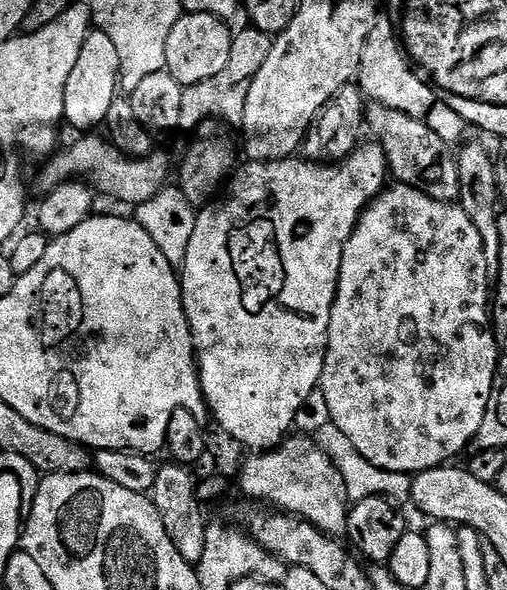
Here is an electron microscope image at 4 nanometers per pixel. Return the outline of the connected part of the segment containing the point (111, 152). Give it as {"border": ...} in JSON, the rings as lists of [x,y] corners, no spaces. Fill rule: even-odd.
{"border":[[[94,133],[87,135],[90,135],[87,139],[76,140],[71,147],[51,154],[43,162],[47,162],[42,167],[42,183],[46,189],[59,187],[67,181],[85,181],[95,192],[103,191],[104,194],[111,195],[112,198],[119,199],[122,203],[137,205],[156,198],[158,192],[167,186],[166,174],[170,171],[168,156],[151,153],[143,159],[131,159],[105,138],[97,139]]]}

